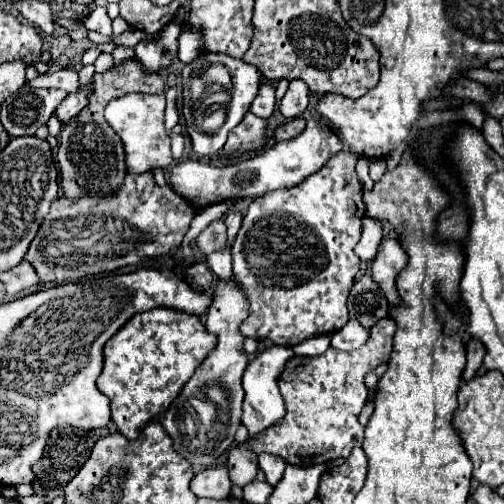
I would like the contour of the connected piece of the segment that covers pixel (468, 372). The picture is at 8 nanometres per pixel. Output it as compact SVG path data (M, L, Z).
M469 339L465 343L465 351L467 351L467 365L463 369L463 381L469 381L475 377L477 369L481 367L483 363L483 355L485 355L485 347L481 341L477 339Z

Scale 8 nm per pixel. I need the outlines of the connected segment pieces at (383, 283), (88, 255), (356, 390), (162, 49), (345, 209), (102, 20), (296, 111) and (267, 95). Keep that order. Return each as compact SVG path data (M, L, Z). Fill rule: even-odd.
M397 241L381 243L377 257L371 263L371 277L375 279L375 283L379 283L389 305L393 307L397 307L397 303L401 301L395 289L395 279L399 277L399 271L403 271L403 267L407 267L407 253L403 251L403 247Z
M149 171L143 175L129 173L125 177L125 185L121 187L121 191L109 199L83 197L71 201L67 197L59 197L57 201L53 201L49 215L41 223L25 255L25 261L29 261L35 267L41 283L67 283L67 281L79 281L93 273L111 273L119 267L135 265L143 257L173 253L187 235L193 217L195 209L191 207L191 203L181 195L177 195L171 187L159 187L153 179L153 173Z
M387 315L371 327L367 343L355 351L327 349L319 357L293 357L279 377L279 389L285 401L285 417L275 425L263 429L259 435L247 437L241 447L259 453L271 453L285 459L291 465L317 465L333 459L347 459L353 447L363 443L365 427L359 423L369 389L365 387L365 375L379 363L389 361L391 343L395 333L395 321Z
M172 21L163 28L158 38L139 41L135 47L135 59L141 61L145 71L161 71L171 67L178 51L181 31L182 24Z
M345 149L297 187L273 191L249 203L247 215L243 217L243 225L233 243L233 275L249 301L249 317L239 327L244 337L267 337L275 345L293 347L315 335L331 335L349 321L345 303L361 265L361 259L353 249L359 243L361 221L365 217L355 163L355 153Z
M95 7L93 13L89 15L89 19L83 21L83 25L89 31L97 31L101 35L111 35L111 19L109 19L105 7Z
M293 79L287 87L287 93L285 97L281 99L281 113L287 117L287 119L293 119L293 117L299 117L309 105L309 91L307 91L307 85L301 81L301 79Z
M263 83L255 95L255 101L251 103L251 113L267 119L273 113L273 109L275 109L275 87Z

